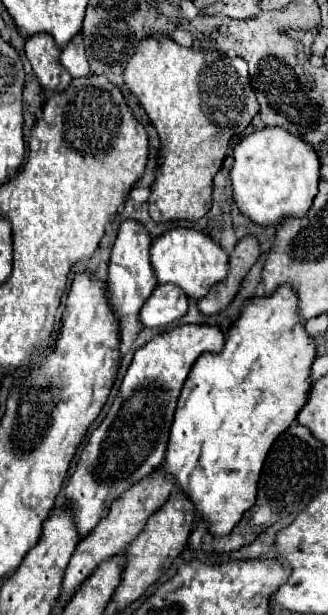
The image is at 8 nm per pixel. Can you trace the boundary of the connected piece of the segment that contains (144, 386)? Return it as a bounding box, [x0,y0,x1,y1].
[66,323,224,537]

